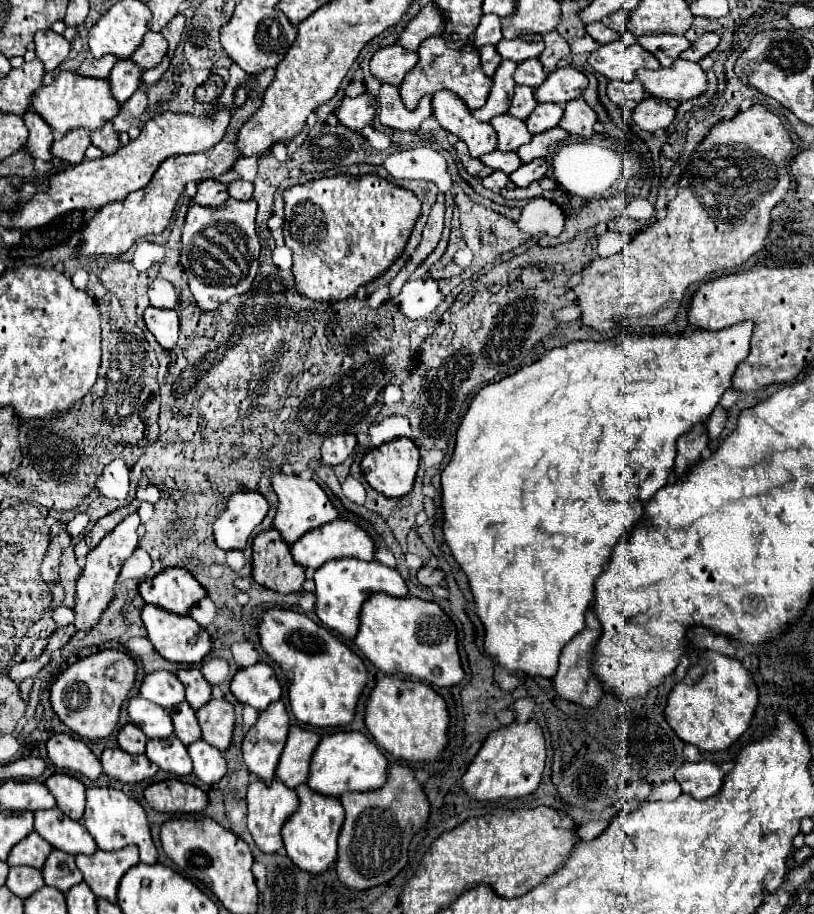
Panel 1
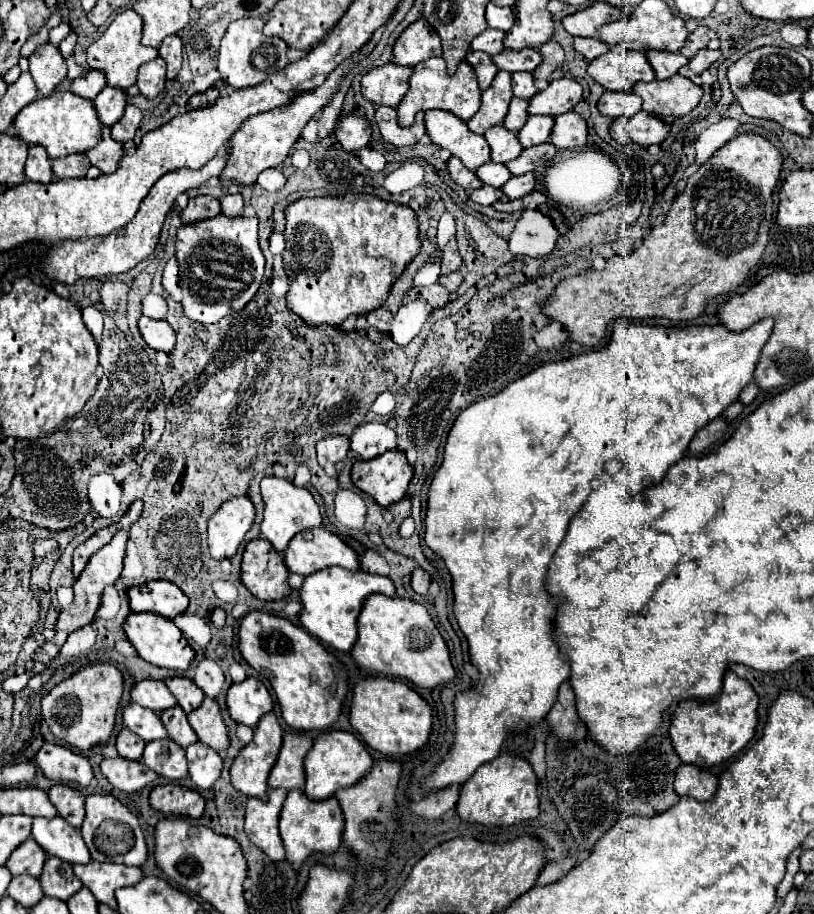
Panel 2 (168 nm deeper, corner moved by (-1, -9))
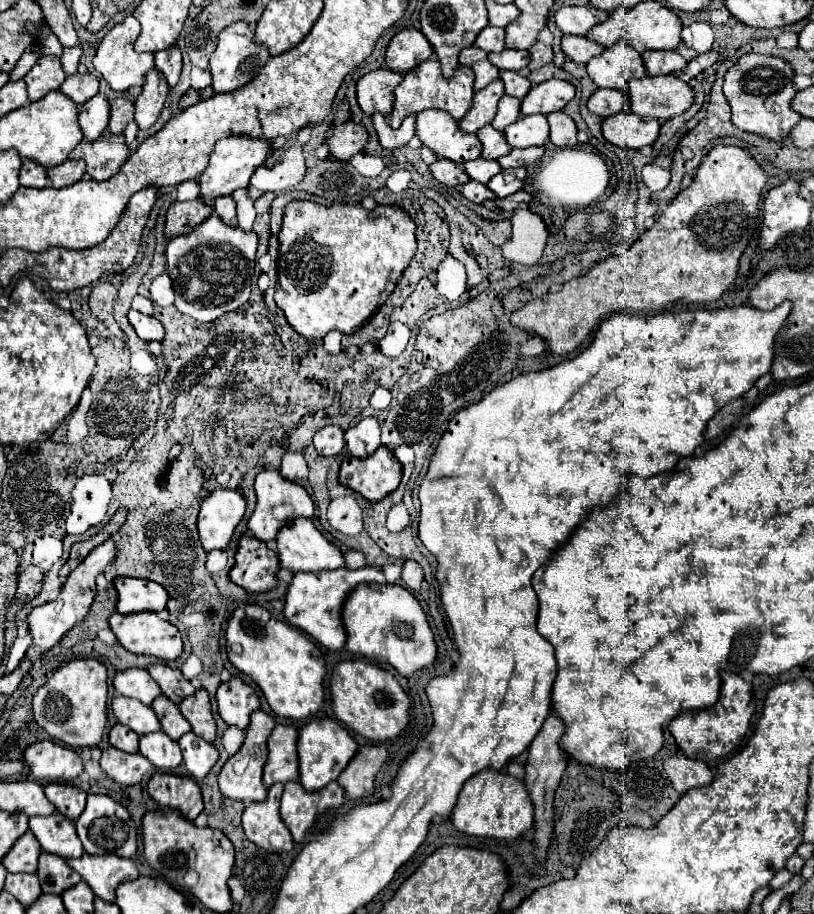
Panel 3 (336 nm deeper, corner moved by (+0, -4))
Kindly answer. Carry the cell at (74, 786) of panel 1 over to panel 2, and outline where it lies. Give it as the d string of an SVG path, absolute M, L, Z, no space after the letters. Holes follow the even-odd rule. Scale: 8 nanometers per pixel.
M56 784L48 790L48 796L50 796L50 802L56 806L58 814L68 824L72 824L74 828L82 826L84 822L84 794L82 792L64 784Z

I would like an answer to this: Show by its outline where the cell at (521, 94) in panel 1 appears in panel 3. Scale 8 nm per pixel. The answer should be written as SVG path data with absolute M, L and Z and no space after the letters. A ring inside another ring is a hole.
M505 95L505 97L499 101L499 105L497 105L497 115L495 115L495 119L491 121L491 125L493 125L497 131L503 131L507 125L515 123L519 117L521 117L521 101L515 99L515 97Z

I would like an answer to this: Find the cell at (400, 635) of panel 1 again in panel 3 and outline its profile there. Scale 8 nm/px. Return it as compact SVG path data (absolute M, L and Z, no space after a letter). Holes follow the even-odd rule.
M389 583L387 585L357 585L351 591L351 595L347 595L347 599L345 599L341 619L343 619L345 633L347 633L345 647L351 653L363 655L365 659L375 661L375 663L389 663L403 677L409 677L411 673L415 673L423 667L429 667L437 657L435 639L433 639L431 627L427 623L427 617L421 609L419 601L405 587L401 587L397 583L395 585L389 585Z

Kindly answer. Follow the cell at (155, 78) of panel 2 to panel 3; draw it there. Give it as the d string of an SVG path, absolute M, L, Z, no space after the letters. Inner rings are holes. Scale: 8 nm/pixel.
M157 69L147 73L147 85L143 85L141 95L135 99L135 123L139 129L149 129L159 119L159 113L163 109L163 103L167 99L169 85Z

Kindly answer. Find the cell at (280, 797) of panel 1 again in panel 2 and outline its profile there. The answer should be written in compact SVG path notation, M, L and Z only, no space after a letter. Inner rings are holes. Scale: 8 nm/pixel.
M270 788L266 800L250 798L246 804L246 834L272 860L284 860L278 818L286 796L284 788Z

